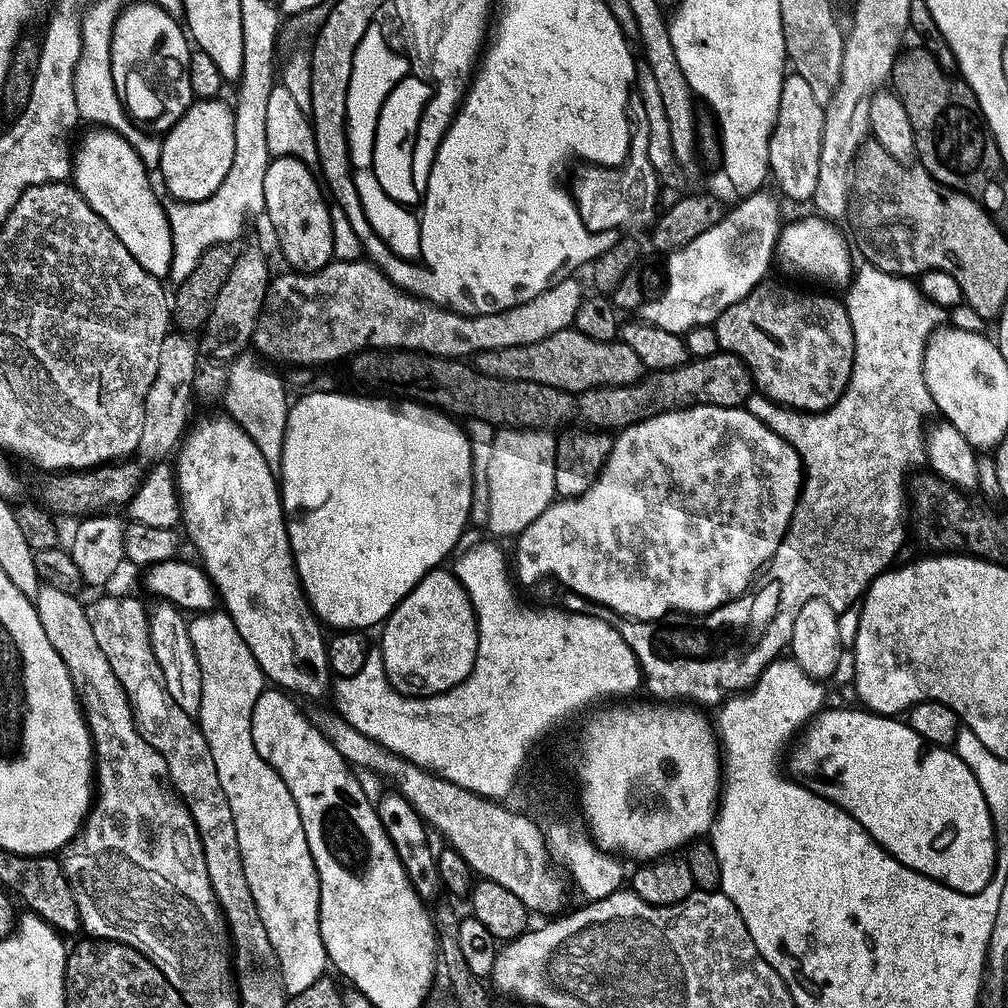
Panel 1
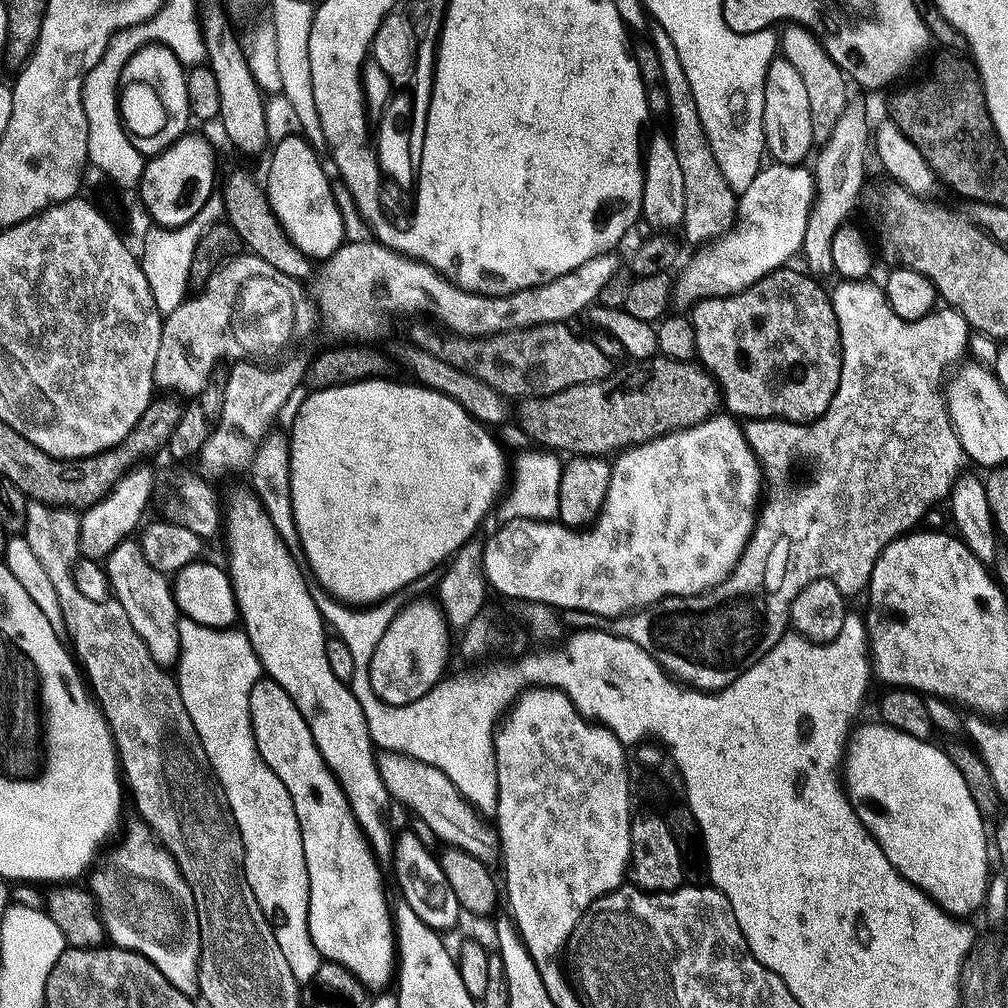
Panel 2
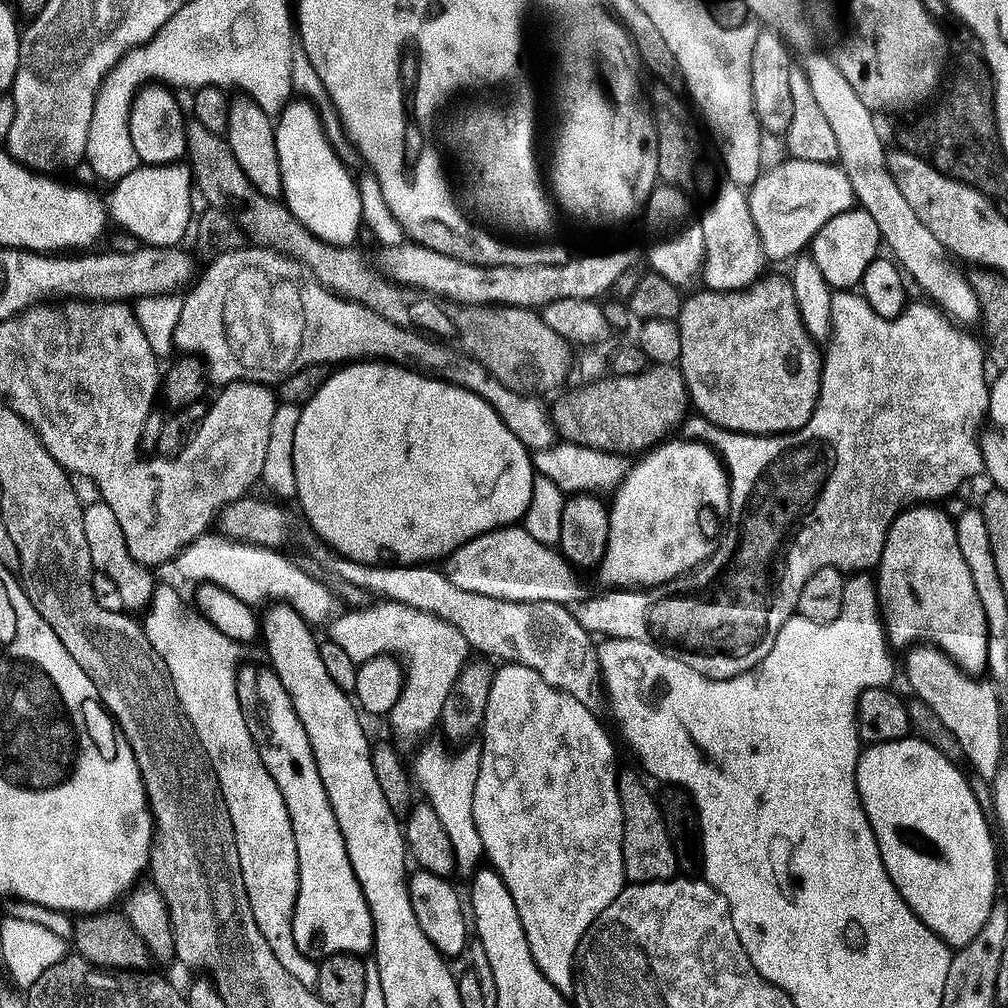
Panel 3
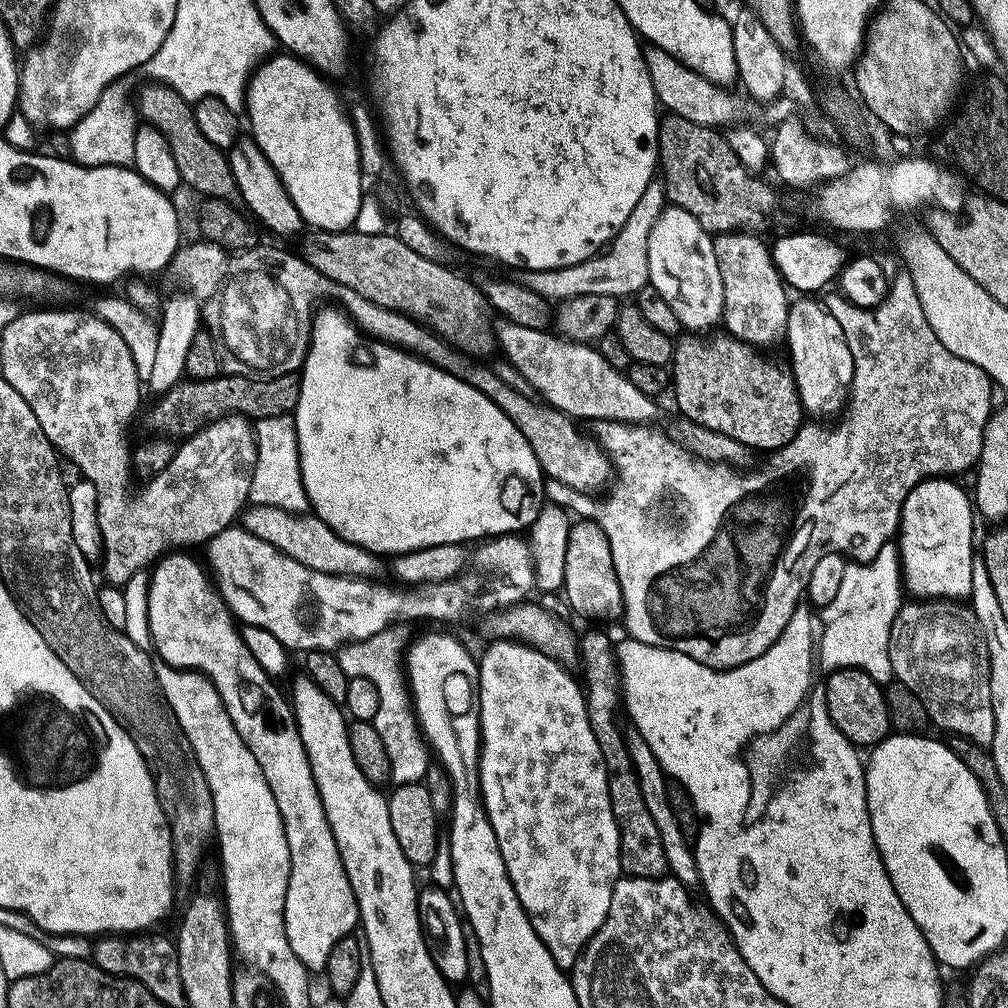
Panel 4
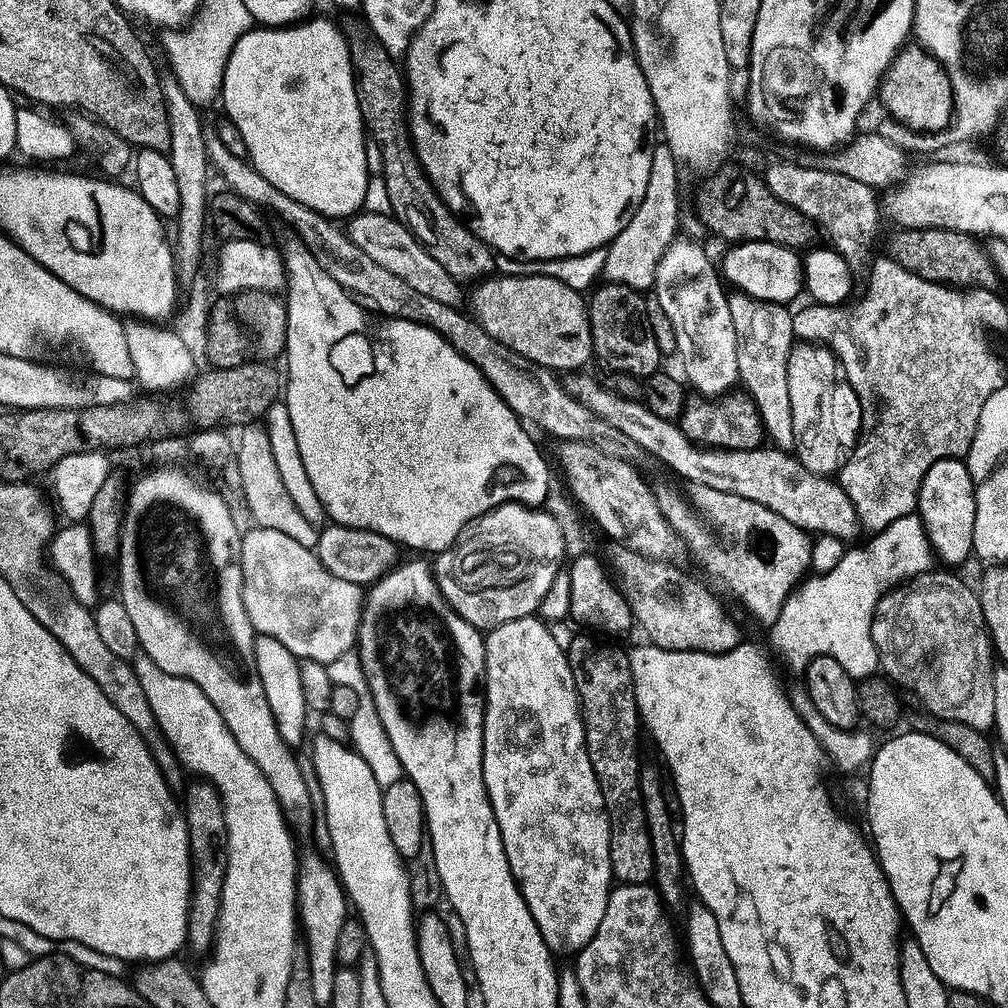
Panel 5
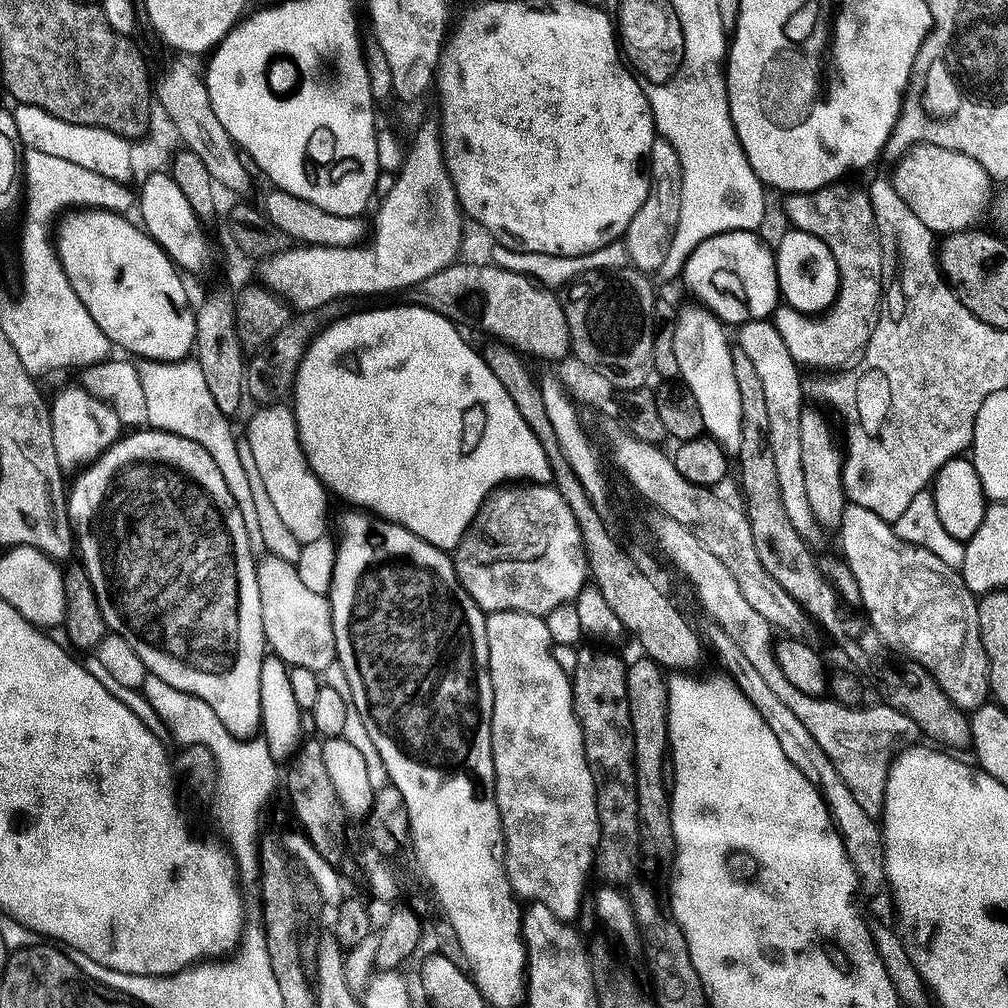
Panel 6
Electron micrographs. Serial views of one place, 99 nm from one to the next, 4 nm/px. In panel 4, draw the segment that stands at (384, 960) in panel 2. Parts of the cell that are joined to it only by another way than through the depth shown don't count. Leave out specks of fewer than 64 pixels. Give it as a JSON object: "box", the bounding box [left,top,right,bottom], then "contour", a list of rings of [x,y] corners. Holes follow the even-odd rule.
{"box":[148,554,361,973],"contour":[[[192,554],[166,555],[151,573],[148,621],[154,652],[164,659],[161,661],[167,667],[178,668],[181,672],[198,672],[208,678],[218,690],[242,742],[246,742],[250,754],[258,758],[258,766],[262,766],[262,774],[266,774],[266,786],[270,786],[270,794],[274,794],[274,802],[278,802],[278,814],[282,814],[284,819],[286,842],[290,846],[292,869],[290,890],[286,890],[286,938],[290,938],[290,950],[298,954],[309,973],[323,973],[334,946],[361,927],[354,886],[350,886],[346,866],[342,866],[342,854],[338,850],[338,842],[334,842],[334,830],[330,830],[330,818],[326,818],[326,806],[314,782],[314,770],[310,766],[306,746],[302,746],[302,734],[296,725],[296,714],[292,711],[289,697],[285,693],[283,696],[276,685],[279,683],[262,670],[261,660],[250,654],[243,631],[238,627],[228,603],[220,597],[220,589],[216,587],[209,569],[188,555]]]}

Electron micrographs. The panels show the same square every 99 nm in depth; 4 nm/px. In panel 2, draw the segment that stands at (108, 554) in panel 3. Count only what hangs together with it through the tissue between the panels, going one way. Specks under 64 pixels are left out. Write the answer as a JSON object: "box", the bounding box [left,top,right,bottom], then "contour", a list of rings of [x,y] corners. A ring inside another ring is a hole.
{"box":[105,540,180,669],"contour":[[[127,540],[121,543],[107,558],[105,571],[111,582],[113,597],[120,603],[135,632],[151,650],[151,656],[160,668],[173,669],[180,658],[180,608],[169,577],[162,575],[147,562],[139,543]]]}

